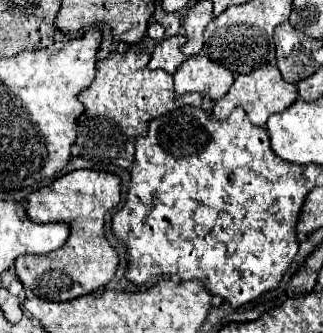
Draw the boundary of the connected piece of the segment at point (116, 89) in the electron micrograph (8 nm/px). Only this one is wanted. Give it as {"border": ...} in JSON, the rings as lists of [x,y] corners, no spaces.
{"border":[[[111,52],[107,58],[97,62],[97,76],[89,88],[85,88],[79,94],[79,100],[85,106],[85,112],[79,118],[79,128],[77,128],[77,140],[75,140],[75,154],[93,162],[93,164],[115,164],[117,168],[129,170],[133,164],[133,154],[135,146],[131,144],[135,136],[141,136],[147,132],[149,120],[163,116],[175,108],[181,106],[201,106],[201,96],[199,94],[185,94],[183,98],[175,98],[173,94],[173,76],[163,72],[163,70],[149,70],[147,68],[149,56],[147,54],[133,54],[133,52]]]}

